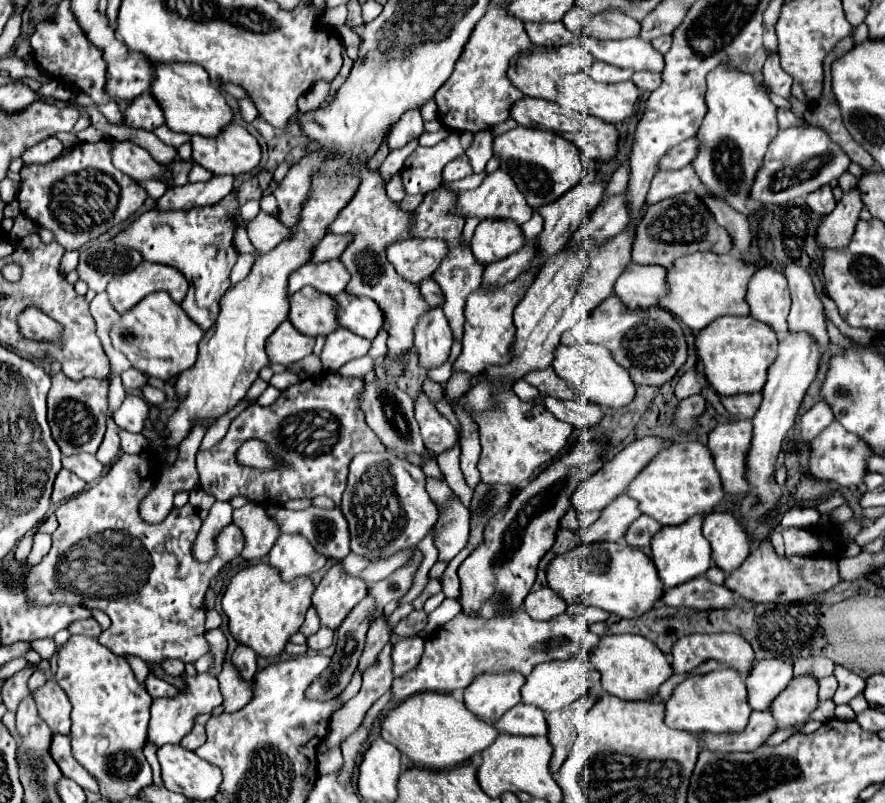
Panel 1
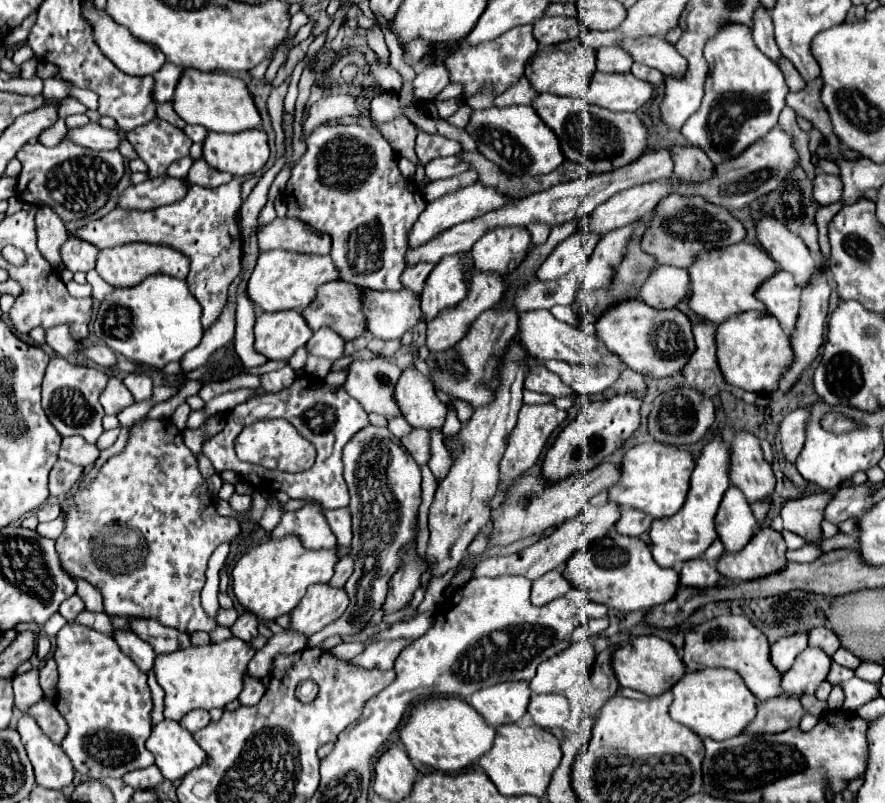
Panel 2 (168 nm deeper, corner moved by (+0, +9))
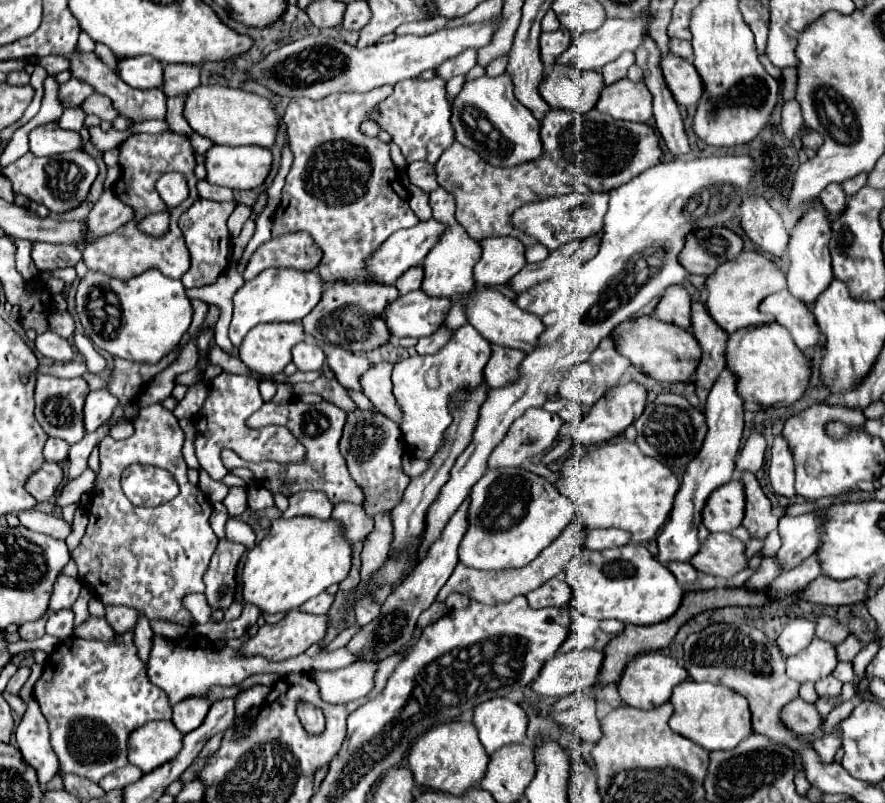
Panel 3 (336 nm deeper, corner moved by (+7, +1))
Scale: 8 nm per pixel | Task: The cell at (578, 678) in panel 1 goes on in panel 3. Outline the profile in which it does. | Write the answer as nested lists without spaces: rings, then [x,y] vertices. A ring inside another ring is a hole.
[[[571,650],[557,654],[543,664],[533,690],[543,696],[563,698],[597,684],[603,664],[603,652],[597,650]]]

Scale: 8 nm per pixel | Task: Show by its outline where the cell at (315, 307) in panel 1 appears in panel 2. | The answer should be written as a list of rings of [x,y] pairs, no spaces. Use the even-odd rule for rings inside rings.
[[[344,280],[320,286],[312,304],[302,310],[302,316],[312,330],[330,326],[344,340],[354,340],[366,330],[366,322],[360,312],[360,288]]]

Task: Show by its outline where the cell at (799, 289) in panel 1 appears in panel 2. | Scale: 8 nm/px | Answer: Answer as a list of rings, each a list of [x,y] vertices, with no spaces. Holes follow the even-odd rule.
[[[762,218],[756,226],[756,232],[762,248],[772,256],[772,260],[782,270],[788,270],[800,288],[808,286],[816,272],[816,262],[802,238],[794,232],[788,232],[788,228],[782,228],[782,224],[774,218]]]

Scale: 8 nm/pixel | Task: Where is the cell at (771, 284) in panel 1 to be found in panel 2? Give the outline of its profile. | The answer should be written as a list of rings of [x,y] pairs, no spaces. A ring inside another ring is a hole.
[[[778,270],[774,276],[764,280],[754,296],[766,306],[770,314],[774,314],[784,328],[786,334],[792,334],[798,306],[800,306],[800,288],[792,280],[792,274],[786,270]]]

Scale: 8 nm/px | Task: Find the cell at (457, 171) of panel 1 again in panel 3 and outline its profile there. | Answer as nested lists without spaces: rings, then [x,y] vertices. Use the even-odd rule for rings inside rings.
[[[411,162],[407,166],[407,176],[411,180],[413,186],[425,190],[425,192],[433,192],[439,184],[437,184],[437,176],[435,176],[435,170],[431,164],[427,162]]]

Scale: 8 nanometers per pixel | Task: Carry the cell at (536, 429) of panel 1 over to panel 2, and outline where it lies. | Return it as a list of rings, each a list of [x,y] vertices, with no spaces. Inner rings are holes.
[[[522,404],[520,412],[518,412],[518,422],[510,434],[506,452],[500,460],[500,478],[502,480],[514,480],[514,476],[520,476],[522,472],[528,472],[538,456],[542,454],[544,444],[548,442],[550,434],[566,420],[566,410],[560,410],[552,404]]]

